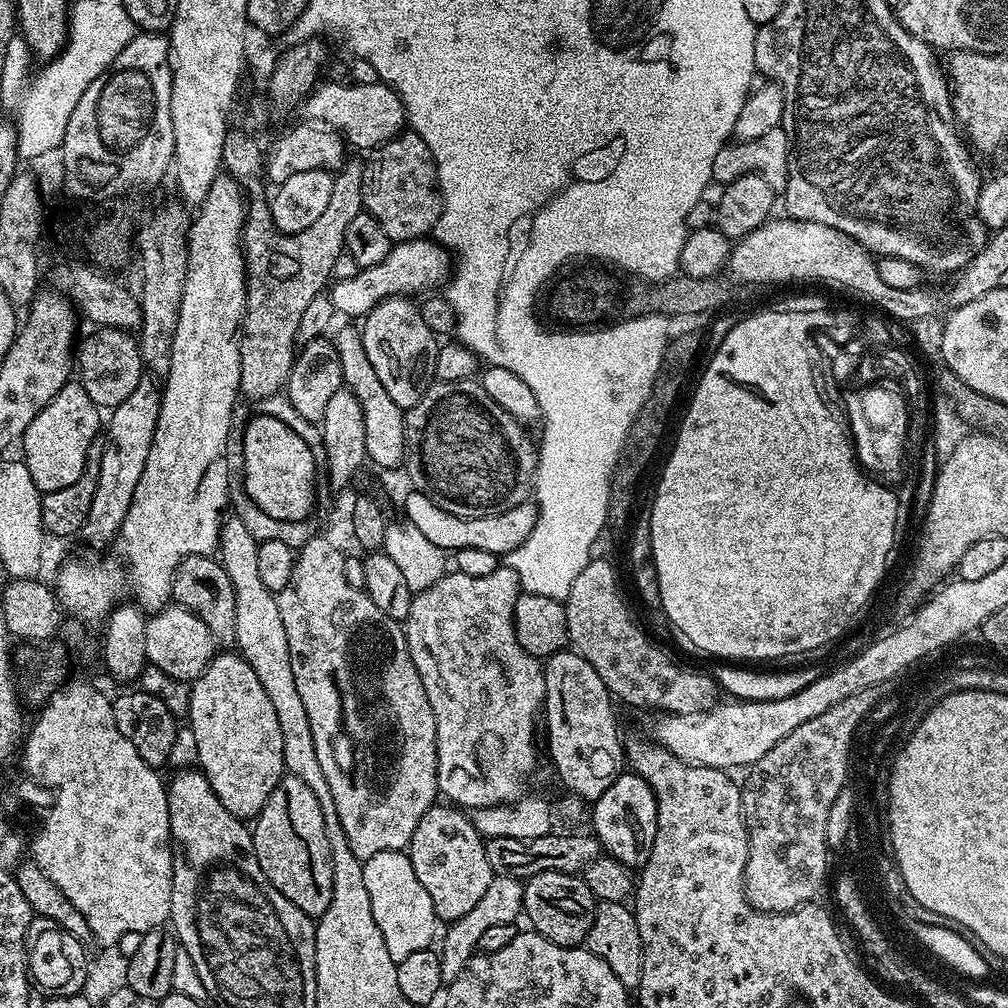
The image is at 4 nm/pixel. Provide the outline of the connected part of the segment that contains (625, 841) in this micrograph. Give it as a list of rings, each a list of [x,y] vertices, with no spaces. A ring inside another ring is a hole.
[[[621,771],[614,782],[610,782],[606,794],[599,796],[591,805],[592,828],[600,847],[607,855],[615,858],[631,870],[639,870],[650,858],[654,846],[654,834],[658,822],[658,806],[654,790],[637,772]]]

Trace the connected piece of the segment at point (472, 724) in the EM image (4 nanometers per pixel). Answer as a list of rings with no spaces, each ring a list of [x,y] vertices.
[[[498,566],[494,570],[494,574],[485,574],[483,578],[470,578],[466,574],[457,572],[455,570],[449,571],[440,580],[434,582],[428,589],[415,593],[412,597],[412,605],[408,617],[402,621],[404,630],[404,637],[406,638],[406,646],[410,650],[410,658],[414,662],[414,666],[418,670],[418,674],[422,678],[422,686],[426,690],[426,698],[430,698],[430,710],[434,710],[434,722],[436,723],[436,786],[441,797],[444,796],[445,801],[451,802],[453,805],[461,806],[466,810],[473,810],[475,808],[488,808],[496,805],[511,805],[513,802],[521,799],[522,793],[520,791],[524,788],[524,779],[531,774],[536,768],[536,720],[538,724],[538,717],[541,715],[544,707],[544,670],[541,661],[537,657],[526,654],[526,650],[522,650],[522,646],[518,646],[518,638],[514,634],[514,602],[521,594],[521,584],[519,582],[518,574],[507,566]]]

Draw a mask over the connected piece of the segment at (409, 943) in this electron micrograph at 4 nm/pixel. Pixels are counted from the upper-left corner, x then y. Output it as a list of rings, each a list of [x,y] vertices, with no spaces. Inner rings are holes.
[[[407,851],[374,854],[374,858],[364,861],[364,877],[366,891],[370,894],[370,910],[374,914],[374,922],[378,922],[378,930],[382,930],[382,938],[386,942],[386,950],[390,950],[390,958],[399,962],[418,950],[432,948],[438,936],[434,902],[430,902],[430,894],[426,894],[422,882],[418,882],[418,874],[414,874],[414,866],[410,862]]]

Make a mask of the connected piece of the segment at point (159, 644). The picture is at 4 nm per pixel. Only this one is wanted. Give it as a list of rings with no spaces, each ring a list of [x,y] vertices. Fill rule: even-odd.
[[[169,603],[161,612],[153,612],[147,617],[146,654],[148,663],[158,666],[158,670],[185,682],[197,680],[206,671],[213,656],[217,655],[218,645],[212,639],[210,630],[198,614],[179,604]]]

